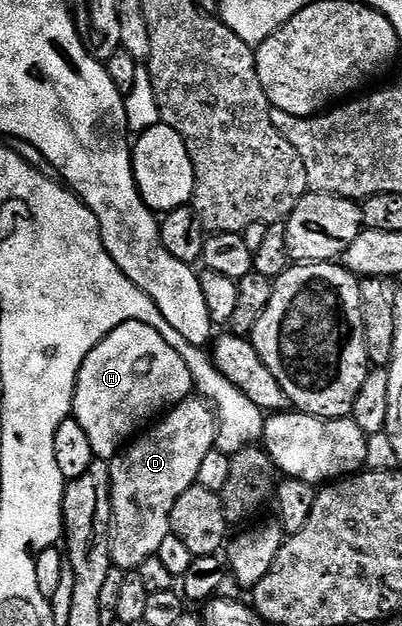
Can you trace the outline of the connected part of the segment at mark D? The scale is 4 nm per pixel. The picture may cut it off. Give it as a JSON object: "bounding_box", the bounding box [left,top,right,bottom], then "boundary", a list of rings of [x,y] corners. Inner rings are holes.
{"bounding_box":[109,398,216,573],"boundary":[[[202,398],[184,399],[151,426],[148,426],[134,441],[128,442],[109,463],[111,469],[111,562],[123,573],[134,572],[146,559],[158,556],[161,541],[165,541],[165,537],[171,534],[171,514],[177,497],[181,497],[181,493],[196,486],[205,456],[216,450],[215,412],[211,404]]]}

